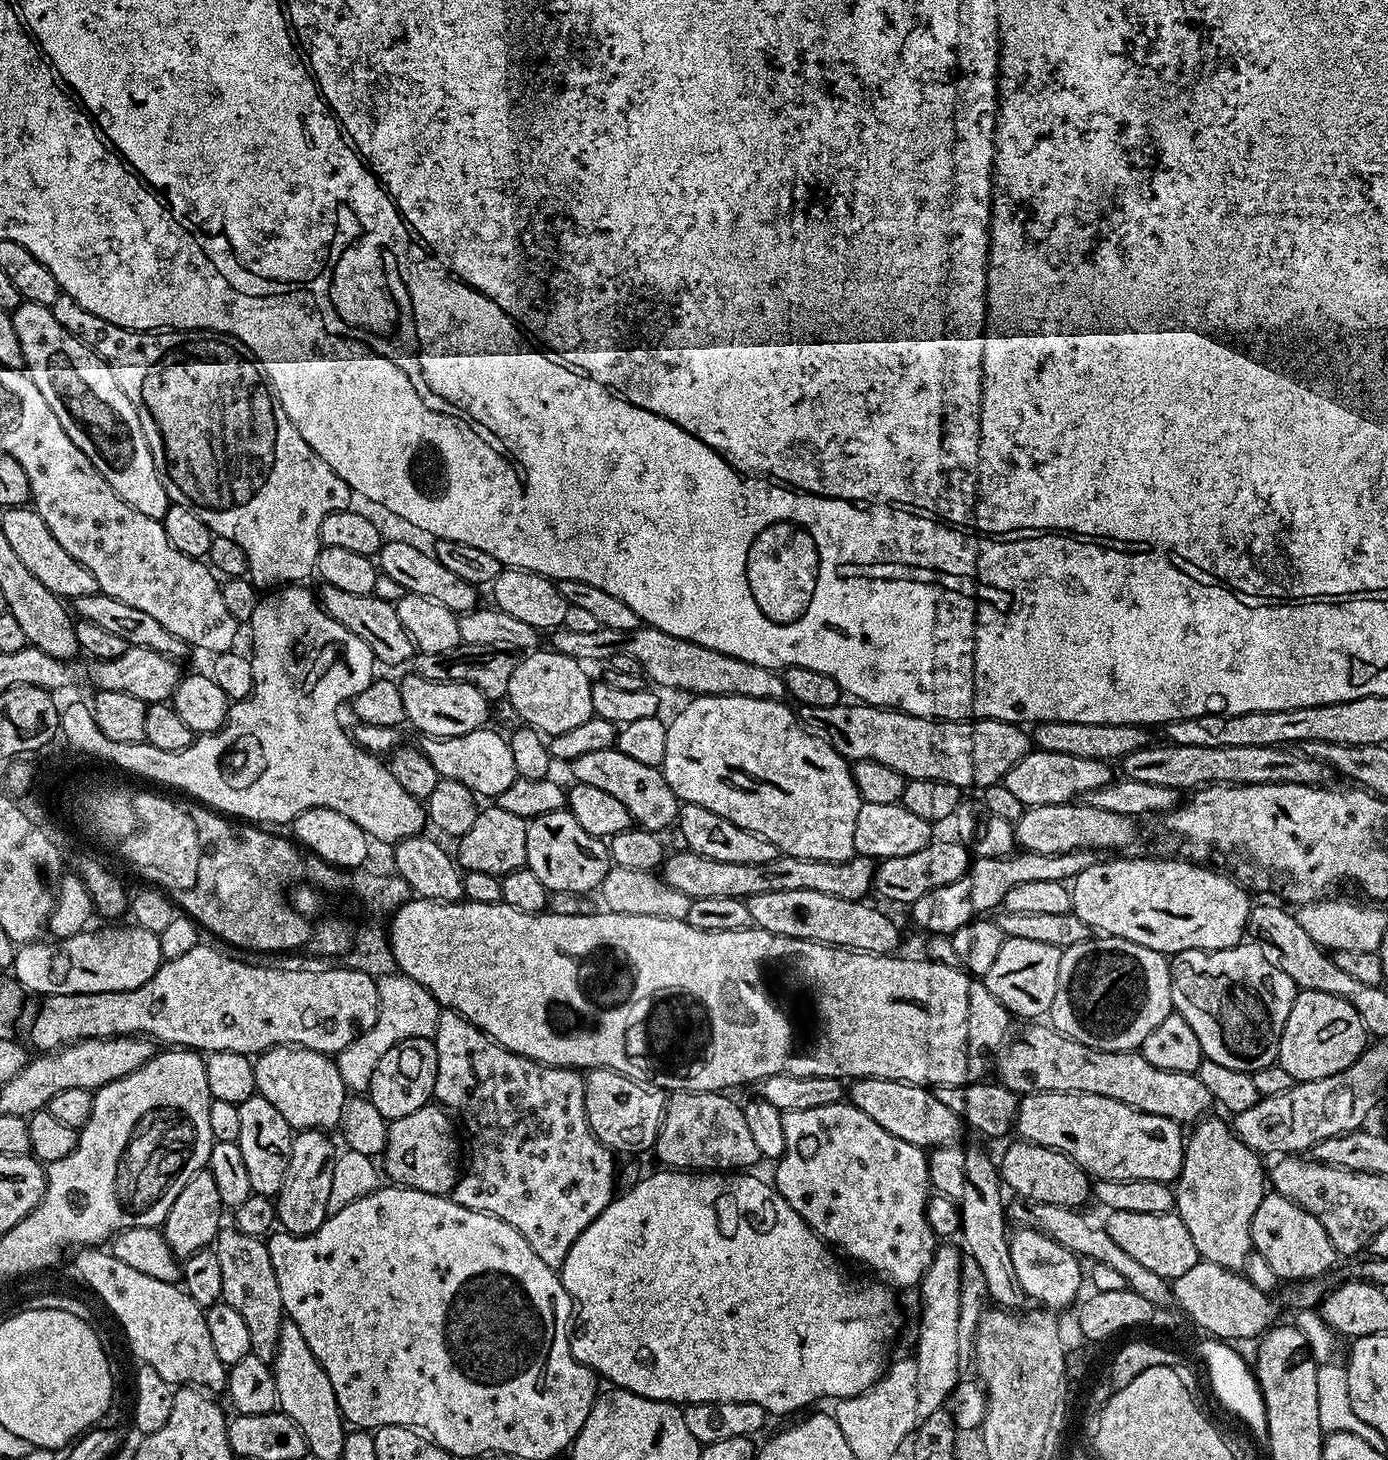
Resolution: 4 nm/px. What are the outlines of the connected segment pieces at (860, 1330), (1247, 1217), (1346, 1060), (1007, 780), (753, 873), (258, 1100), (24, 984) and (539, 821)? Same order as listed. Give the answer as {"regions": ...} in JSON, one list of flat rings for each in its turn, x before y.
{"regions":[[[715,1170,660,1171,664,1172,656,1172,638,1181,629,1192,621,1191,610,1201,606,1210,602,1210,602,1214,576,1239,574,1246,570,1246,570,1254,566,1254,564,1264,558,1270,564,1289,578,1309,578,1323,570,1339,572,1353,579,1364,592,1369,597,1377,604,1379,605,1376,609,1385,625,1388,642,1398,669,1400,681,1406,698,1402,754,1402,762,1406,765,1413,772,1415,773,1412,776,1416,796,1412,827,1396,836,1400,857,1396,884,1375,888,1343,900,1328,897,1293,887,1283,879,1279,848,1280,836,1261,837,1253,793,1210,790,1202,786,1202,784,1192,775,1192,766,1181,748,1176,752,1174,725,1174]],[[1201,1119,1187,1137,1182,1170,1174,1181,1174,1211,1186,1222,1201,1261,1240,1270,1254,1252,1252,1219,1266,1195,1266,1168,1260,1165,1258,1153,1236,1136,1228,1120,1208,1119]],[[1305,988,1297,991,1294,1006,1290,1006,1290,1018,1286,1018,1280,1039,1278,1063,1296,1082,1329,1078,1346,1070,1359,1058,1366,1047,1364,1036,1362,1018,1350,1002,1334,994]],[[1029,750,1022,759,1014,762,1014,766,1010,766,1002,782,1006,790,1018,797,1018,802,1030,808,1070,804,1077,798,1087,797,1088,793,1113,783,1112,768,1113,765,1106,760]],[[681,850,667,857,662,865,663,880,697,900,698,898,738,898,739,900,753,896,754,894,770,894,770,890,818,890,818,894,830,894,834,898,846,898,847,900,864,900,867,892,874,888,876,879,877,861,868,856,853,854,848,860,842,862,826,862,825,860,811,860,810,858,794,858,778,854,770,862,718,862,714,858,706,858,697,852]],[[262,1095,246,1098,238,1106,239,1129,236,1144,242,1150,242,1158,246,1161,246,1170,250,1173,250,1186,258,1196,275,1197,282,1186,282,1178,286,1174,286,1166,290,1162,292,1137,294,1129,288,1125,286,1118,266,1102]],[[135,924,129,926,108,926,100,930,94,928,71,935,70,938,54,941,41,938,16,948,12,962,12,976,27,993,39,997,61,996,62,994,88,994,125,992,145,985,163,964,159,935]],[[561,810,534,816,528,820,526,830,527,867,542,878,549,893,574,891,591,893,599,889,610,869,610,848,599,836,591,836,570,810]]]}

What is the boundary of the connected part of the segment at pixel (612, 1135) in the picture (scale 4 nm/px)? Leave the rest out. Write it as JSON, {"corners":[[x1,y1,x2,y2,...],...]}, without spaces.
{"corners":[[613,1068,591,1069,584,1082,584,1105,588,1114,588,1125,607,1148,617,1153,655,1149,660,1124,664,1121,665,1103,666,1096,661,1089,624,1076]]}

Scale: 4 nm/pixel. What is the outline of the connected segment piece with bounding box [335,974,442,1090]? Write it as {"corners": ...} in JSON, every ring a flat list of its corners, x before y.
{"corners":[[393,974,379,977,376,989,380,995,380,1009,374,1026,370,1026,370,1030,350,1042,350,1046,346,1046,335,1057,338,1070,344,1079,344,1087,348,1090,367,1089,378,1062,382,1062,382,1054,386,1054,390,1046,415,1036,432,1038,438,1030,442,1005,420,985,420,982,403,974]]}

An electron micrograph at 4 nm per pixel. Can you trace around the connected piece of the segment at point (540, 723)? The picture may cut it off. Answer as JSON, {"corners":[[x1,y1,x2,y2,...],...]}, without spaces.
{"corners":[[532,650,527,653,528,656,519,661,514,670,514,675,510,678,508,687,507,703,512,703,512,708,521,716,523,723,529,728,536,729,537,732,545,737,560,736,566,730,574,730,574,726,582,726,592,717,592,685,593,681,588,680,588,672,583,663,574,658,570,658,561,652,551,650]]}

